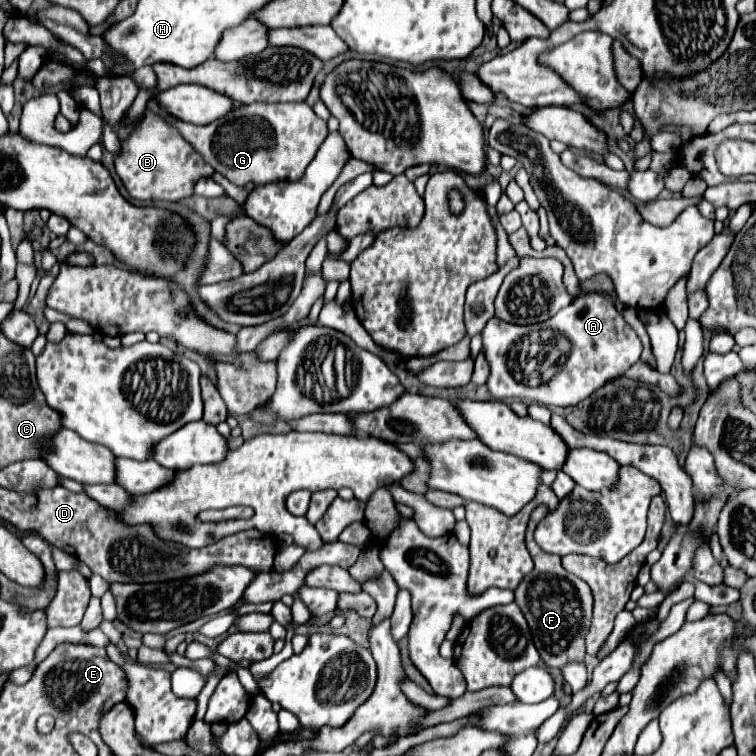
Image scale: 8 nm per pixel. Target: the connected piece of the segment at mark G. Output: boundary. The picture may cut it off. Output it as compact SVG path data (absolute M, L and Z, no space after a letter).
M153 95L147 101L147 109L163 117L175 127L209 163L217 173L227 177L237 187L253 183L253 187L269 185L273 181L299 181L313 161L317 149L329 135L327 121L315 115L307 103L251 103L241 105L227 117L213 121L211 125L199 127L193 123L179 121L169 115Z

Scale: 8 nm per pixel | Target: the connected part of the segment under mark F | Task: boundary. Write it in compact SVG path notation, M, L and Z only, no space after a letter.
M537 507L531 515L529 527L527 527L527 549L533 557L535 569L531 575L527 575L519 589L515 591L515 603L523 611L535 645L539 645L539 653L543 657L543 663L547 667L565 667L573 661L585 661L585 637L589 633L589 621L593 615L593 595L591 587L581 581L577 575L567 573L561 567L561 559L557 555L549 555L533 539L533 533L539 525L539 521L545 517L547 509Z

